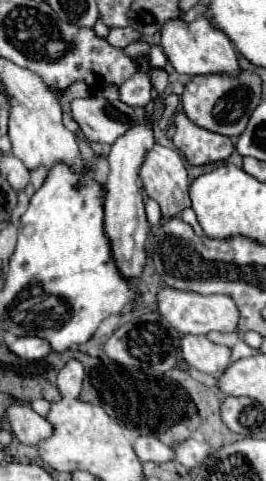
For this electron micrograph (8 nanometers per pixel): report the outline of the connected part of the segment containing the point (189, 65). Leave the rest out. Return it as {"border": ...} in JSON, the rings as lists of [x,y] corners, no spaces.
{"border":[[[198,17],[192,23],[184,23],[182,19],[166,21],[166,25],[162,27],[162,49],[178,73],[186,73],[186,75],[222,73],[230,77],[242,73],[232,41],[222,31],[212,27],[212,23],[206,17]]]}

